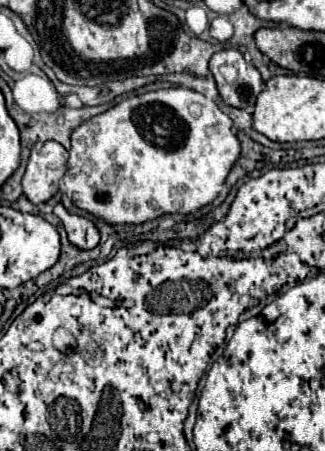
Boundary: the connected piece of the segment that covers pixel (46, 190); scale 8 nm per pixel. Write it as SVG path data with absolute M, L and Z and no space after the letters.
M57 141L35 143L27 171L23 175L23 193L31 203L45 203L59 191L59 181L67 171L67 151Z

